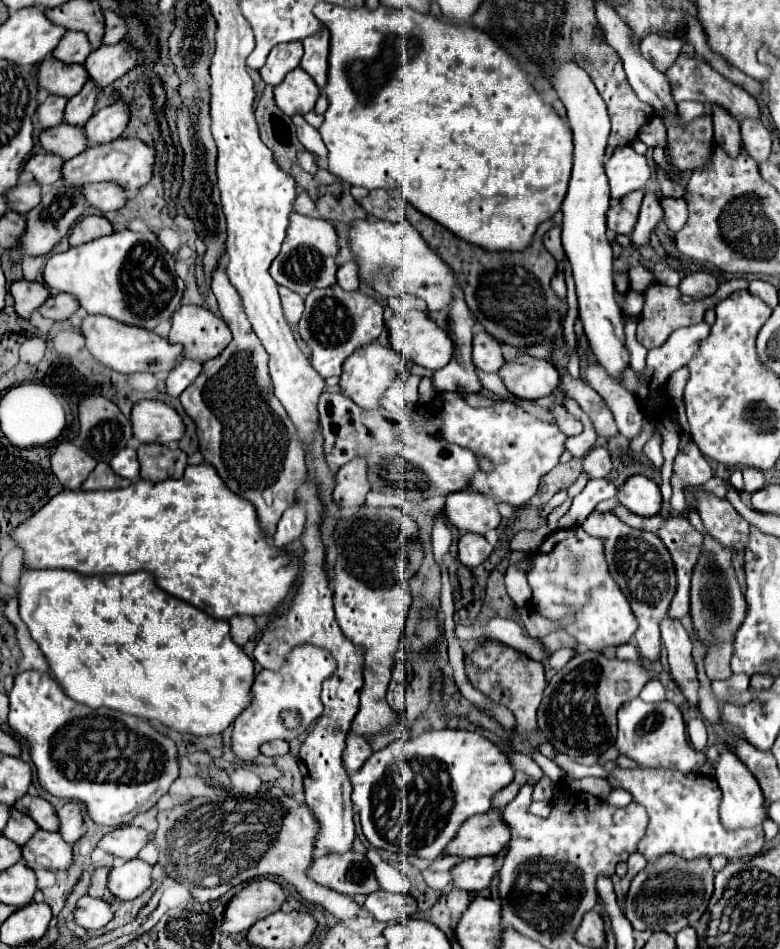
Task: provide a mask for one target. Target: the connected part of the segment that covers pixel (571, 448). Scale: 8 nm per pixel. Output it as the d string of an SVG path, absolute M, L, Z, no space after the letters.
M588 424L588 426L584 426L582 434L572 436L572 438L566 440L566 450L568 450L572 456L580 458L580 456L584 456L584 454L592 448L594 440L596 440L596 430L594 430L592 424Z

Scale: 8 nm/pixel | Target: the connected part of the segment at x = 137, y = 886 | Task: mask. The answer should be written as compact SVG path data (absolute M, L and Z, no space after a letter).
M130 860L114 866L108 874L108 890L120 900L134 900L152 884L152 866L144 860Z

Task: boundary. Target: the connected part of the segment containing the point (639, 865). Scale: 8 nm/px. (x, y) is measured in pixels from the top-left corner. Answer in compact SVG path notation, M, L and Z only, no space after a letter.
M632 854L632 856L628 858L628 872L626 872L626 876L624 876L624 890L626 890L626 886L632 882L632 878L634 878L644 866L646 866L646 860L644 860L642 856Z

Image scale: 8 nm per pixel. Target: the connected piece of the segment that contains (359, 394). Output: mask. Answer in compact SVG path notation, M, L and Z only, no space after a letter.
M366 344L358 348L350 358L346 358L342 376L340 376L340 390L350 400L354 400L360 408L378 408L384 392L394 384L394 380L402 374L404 360L392 348L384 348L380 344Z

